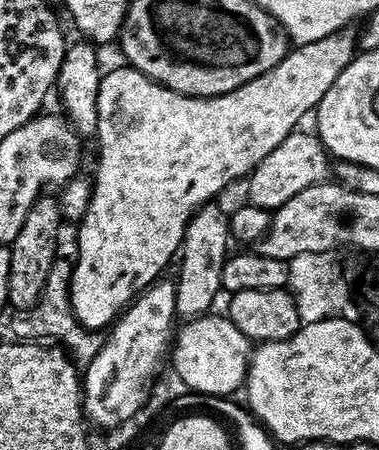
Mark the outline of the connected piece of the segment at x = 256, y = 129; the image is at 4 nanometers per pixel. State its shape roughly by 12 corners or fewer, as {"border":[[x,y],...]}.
{"border":[[347,26],[228,94],[101,77],[70,300],[102,330],[352,63]]}

